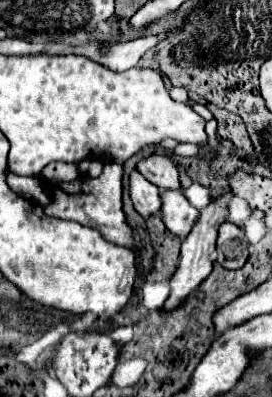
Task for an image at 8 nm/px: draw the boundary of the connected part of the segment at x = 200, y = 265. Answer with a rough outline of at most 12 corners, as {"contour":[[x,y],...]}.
{"contour":[[235,194],[213,198],[181,246],[165,308],[181,304],[213,270],[217,228]]}

